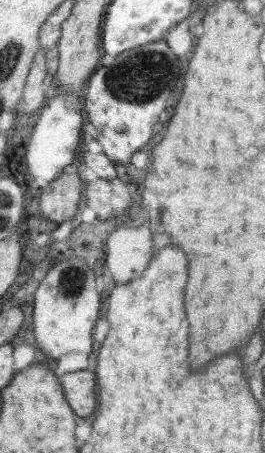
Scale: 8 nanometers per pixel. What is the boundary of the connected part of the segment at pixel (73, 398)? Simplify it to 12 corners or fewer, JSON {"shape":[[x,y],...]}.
{"shape":[[93,372],[61,374],[66,401],[76,415],[96,411]]}

